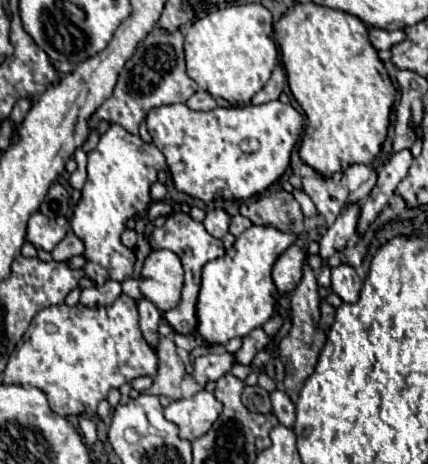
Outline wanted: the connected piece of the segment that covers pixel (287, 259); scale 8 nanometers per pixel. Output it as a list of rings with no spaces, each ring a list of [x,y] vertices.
[[[299,244],[289,246],[273,264],[273,282],[281,294],[289,294],[295,290],[301,278],[301,266],[303,266],[305,254]]]

